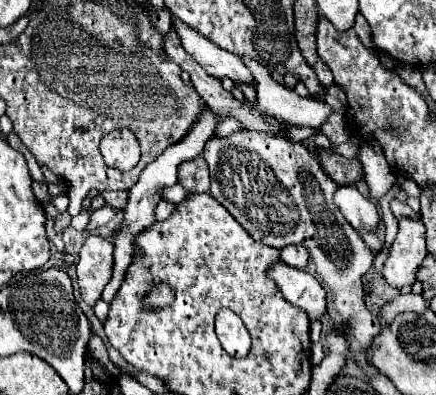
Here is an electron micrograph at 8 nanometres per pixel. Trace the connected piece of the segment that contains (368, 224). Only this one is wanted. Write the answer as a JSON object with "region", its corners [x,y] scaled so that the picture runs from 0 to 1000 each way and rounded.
{"region":[[[782,471],[768,486],[768,516],[814,582],[846,582],[846,587],[865,582],[874,562],[865,522],[846,501],[837,501],[819,481],[819,471]]]}

